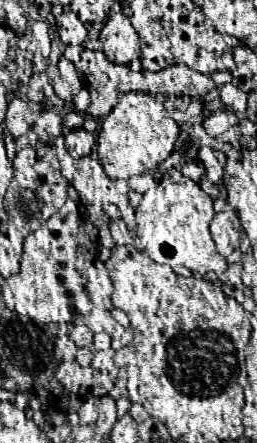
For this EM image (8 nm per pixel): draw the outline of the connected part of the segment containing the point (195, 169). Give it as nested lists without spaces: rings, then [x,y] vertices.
[[[187,163],[187,165],[181,169],[181,173],[183,173],[187,179],[195,181],[195,183],[199,183],[199,181],[205,177],[205,169],[203,169],[201,163]]]

